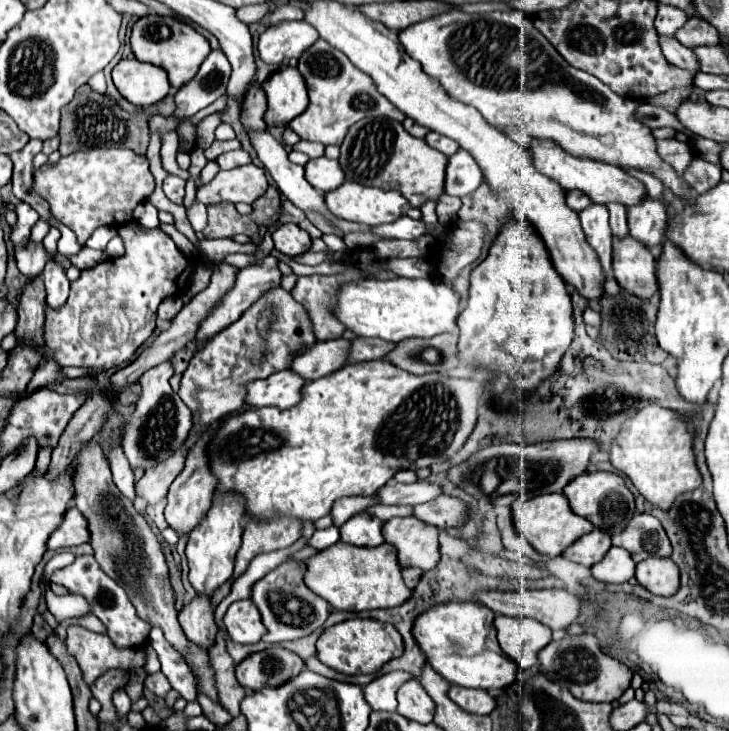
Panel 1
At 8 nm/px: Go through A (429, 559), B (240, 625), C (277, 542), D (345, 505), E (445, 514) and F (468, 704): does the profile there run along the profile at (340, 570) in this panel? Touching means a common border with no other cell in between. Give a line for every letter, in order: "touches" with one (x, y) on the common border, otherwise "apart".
A: touches (396, 553)
B: apart
C: apart
D: apart
E: apart
F: apart

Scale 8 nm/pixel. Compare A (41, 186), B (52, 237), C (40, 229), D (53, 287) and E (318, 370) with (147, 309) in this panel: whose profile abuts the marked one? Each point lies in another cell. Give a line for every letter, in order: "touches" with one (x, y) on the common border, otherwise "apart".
A: touches (125, 223)
B: apart
C: apart
D: touches (64, 303)
E: apart

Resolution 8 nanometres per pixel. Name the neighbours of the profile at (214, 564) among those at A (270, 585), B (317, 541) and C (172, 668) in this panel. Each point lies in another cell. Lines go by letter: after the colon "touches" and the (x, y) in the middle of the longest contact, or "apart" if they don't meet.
A: apart
B: apart
C: apart

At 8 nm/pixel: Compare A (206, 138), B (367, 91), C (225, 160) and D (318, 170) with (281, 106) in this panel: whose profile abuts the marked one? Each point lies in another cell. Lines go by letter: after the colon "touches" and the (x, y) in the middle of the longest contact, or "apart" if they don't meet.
A: apart
B: touches (307, 93)
C: apart
D: apart

